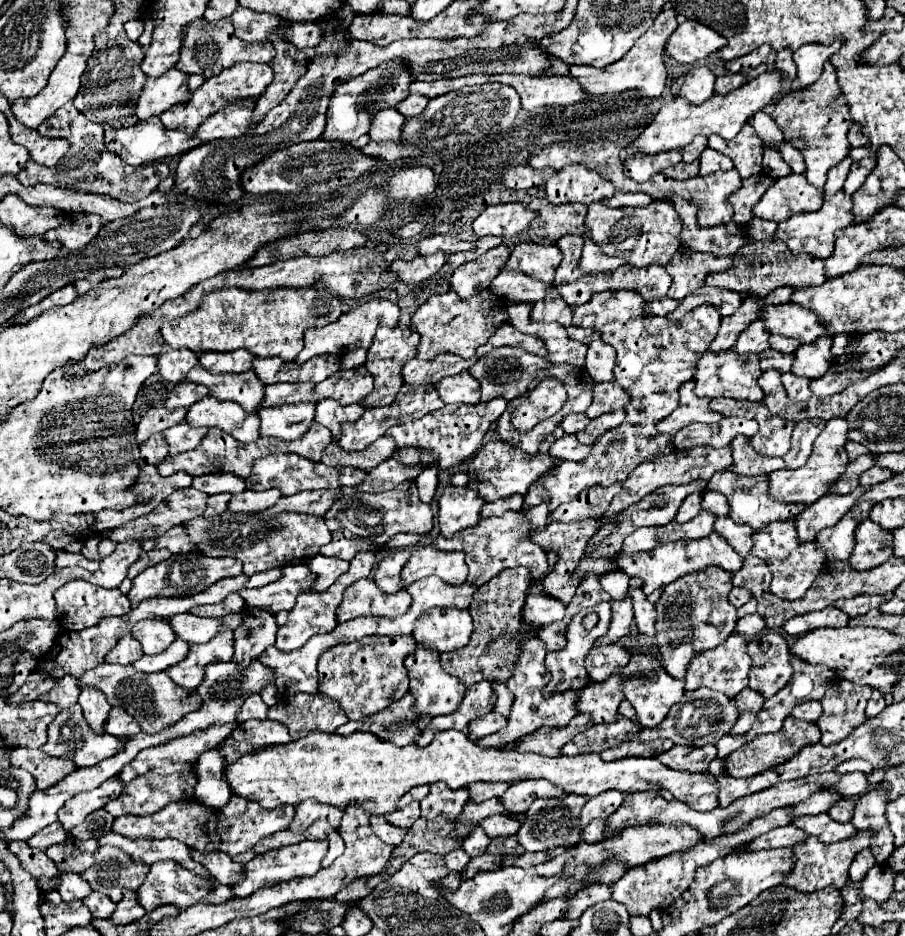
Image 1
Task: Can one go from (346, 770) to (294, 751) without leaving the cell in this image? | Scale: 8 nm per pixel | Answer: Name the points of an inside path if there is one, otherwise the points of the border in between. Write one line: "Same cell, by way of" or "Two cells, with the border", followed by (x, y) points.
Same cell, by way of (321, 760)

